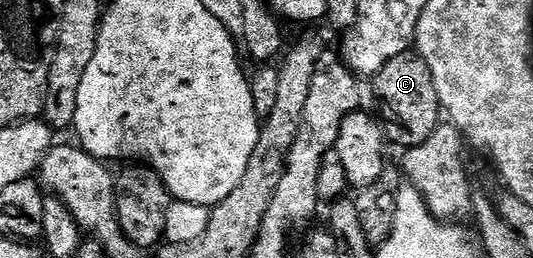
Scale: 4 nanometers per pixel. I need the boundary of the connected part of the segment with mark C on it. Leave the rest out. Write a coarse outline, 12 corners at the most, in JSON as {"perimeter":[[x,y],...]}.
{"perimeter":[[406,52],[375,75],[378,99],[405,125],[400,140],[436,132],[433,73]]}

